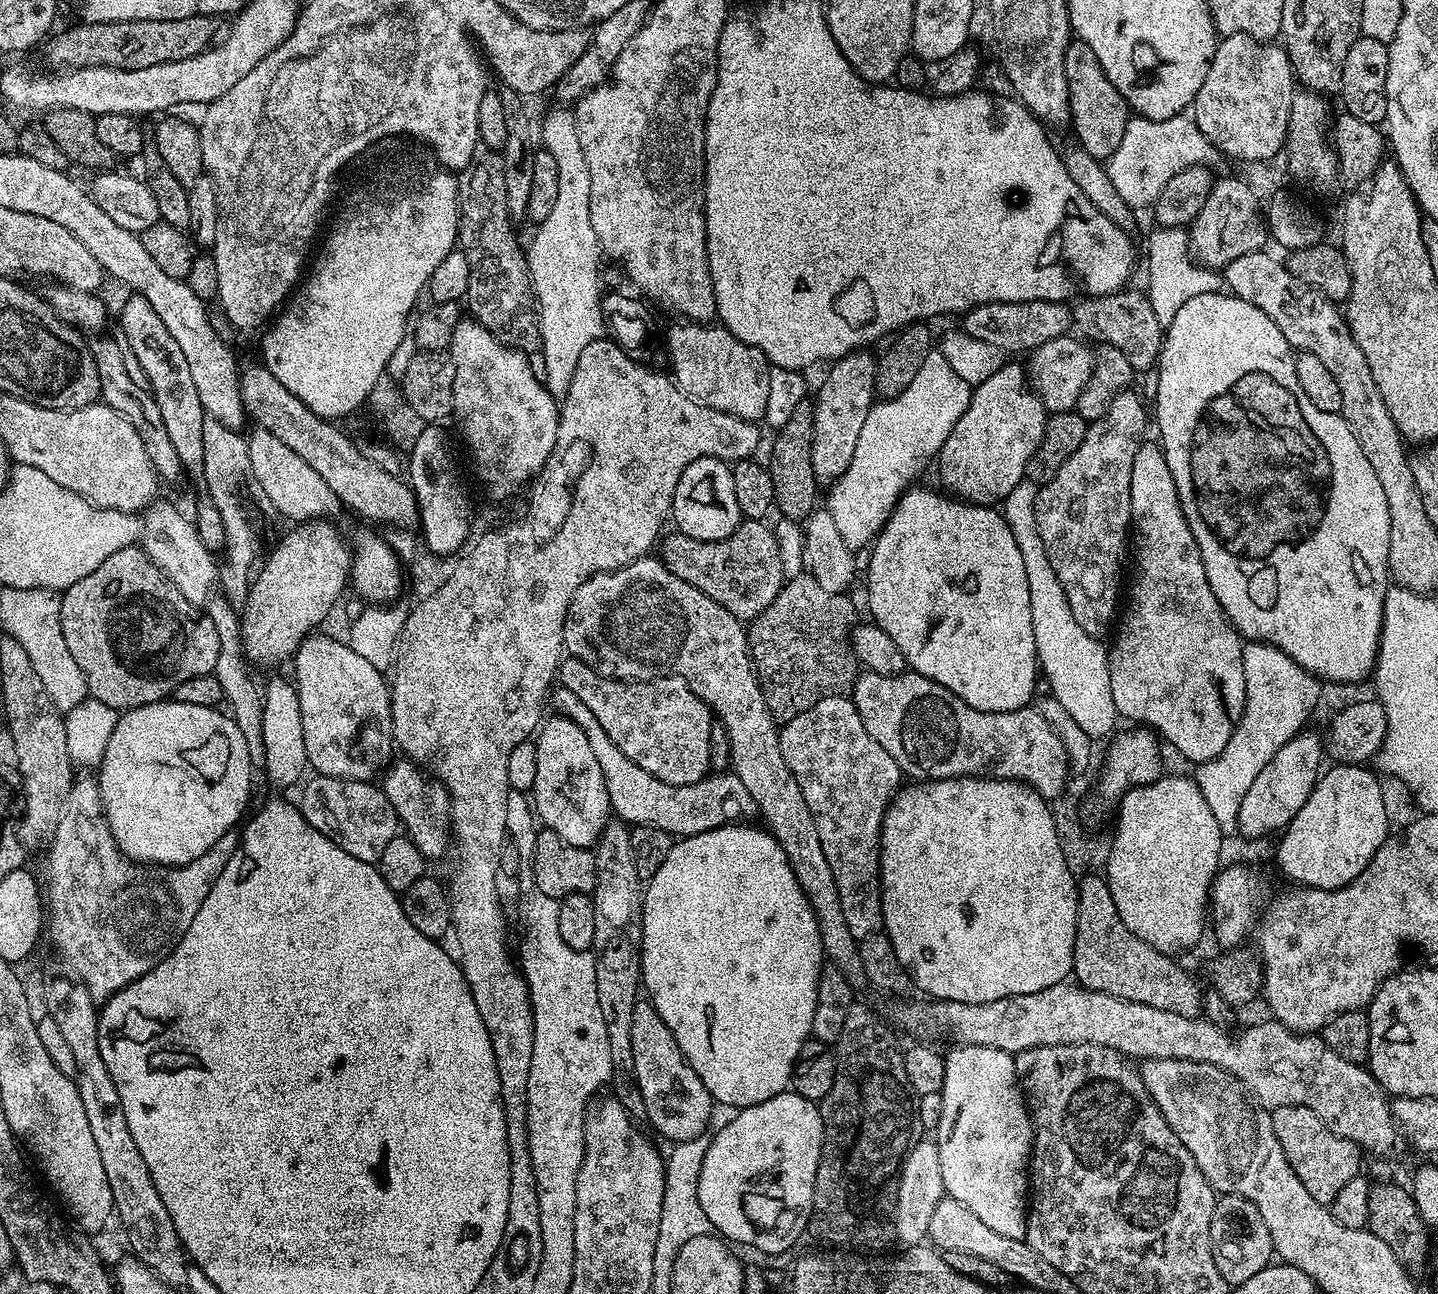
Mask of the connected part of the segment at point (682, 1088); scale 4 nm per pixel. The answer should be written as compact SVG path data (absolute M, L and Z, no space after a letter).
M637 999L630 1022L630 1050L632 1051L632 1075L638 1093L638 1100L644 1103L648 1120L668 1139L668 1142L693 1140L708 1124L712 1116L714 1101L712 1095L702 1086L702 1078L694 1074L682 1054L674 1034L662 1022L647 999Z

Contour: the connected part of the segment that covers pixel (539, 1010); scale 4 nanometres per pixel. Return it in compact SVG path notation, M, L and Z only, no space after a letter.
M508 791L506 794L506 836L515 844L521 863L520 901L516 912L524 927L524 941L520 944L519 967L528 984L528 997L532 1003L532 1030L534 1044L530 1054L530 1078L526 1082L526 1106L528 1107L528 1153L534 1166L534 1182L538 1200L542 1200L542 1212L574 1212L576 1205L576 1179L584 1153L584 1118L593 1103L596 1091L612 1078L610 1042L606 1034L606 1018L602 1018L602 1006L598 1006L598 982L596 981L596 957L591 951L574 950L562 942L558 934L558 910L560 900L550 894L542 894L534 882L532 858L538 831L538 820L534 815L529 797L522 792Z

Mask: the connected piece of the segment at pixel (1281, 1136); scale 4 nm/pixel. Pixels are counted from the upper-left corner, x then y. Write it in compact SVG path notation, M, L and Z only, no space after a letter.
M1287 1104L1281 1108L1271 1109L1271 1114L1274 1134L1286 1154L1286 1162L1290 1162L1294 1174L1298 1174L1298 1182L1306 1186L1307 1192L1319 1204L1331 1205L1338 1190L1361 1171L1361 1148L1344 1136L1330 1131L1322 1122L1322 1118L1318 1118L1318 1114L1314 1114L1314 1110L1306 1106Z

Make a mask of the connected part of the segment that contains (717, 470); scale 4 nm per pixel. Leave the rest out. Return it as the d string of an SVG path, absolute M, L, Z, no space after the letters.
M712 456L690 462L690 466L686 466L686 470L678 478L670 520L680 527L677 528L679 535L702 542L721 540L734 534L736 527L742 523L742 517L738 510L738 498L734 498L731 467L725 461L715 460Z

